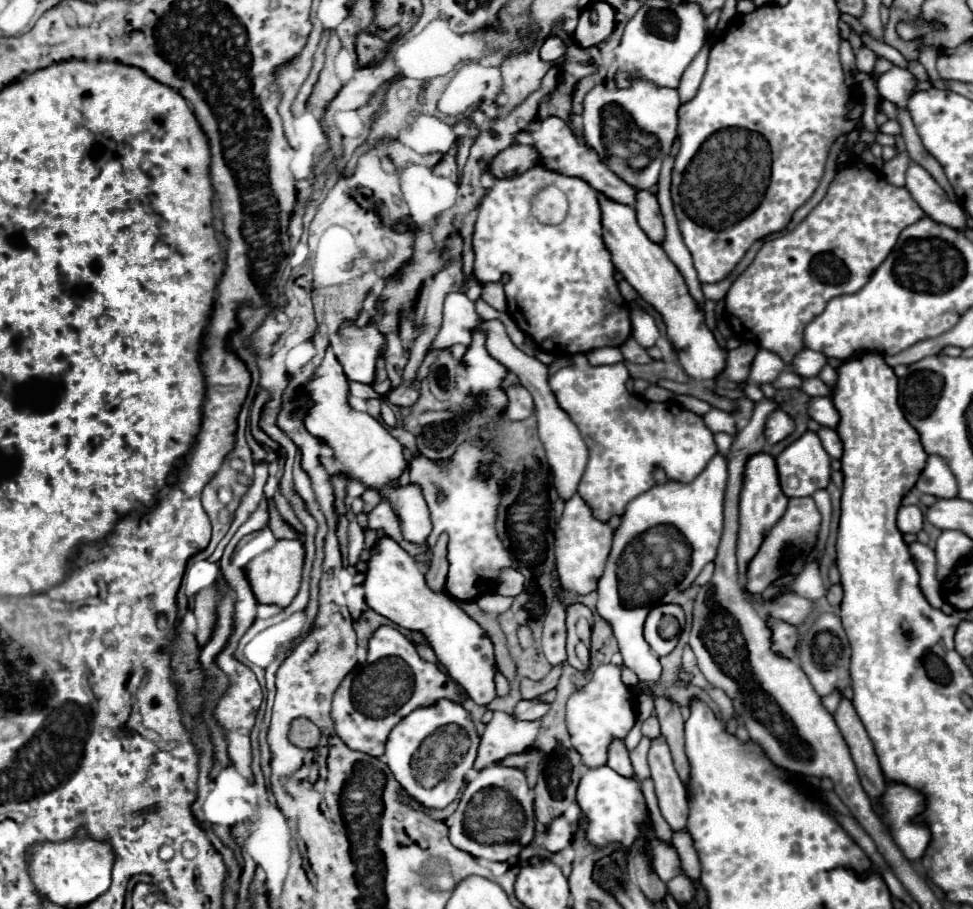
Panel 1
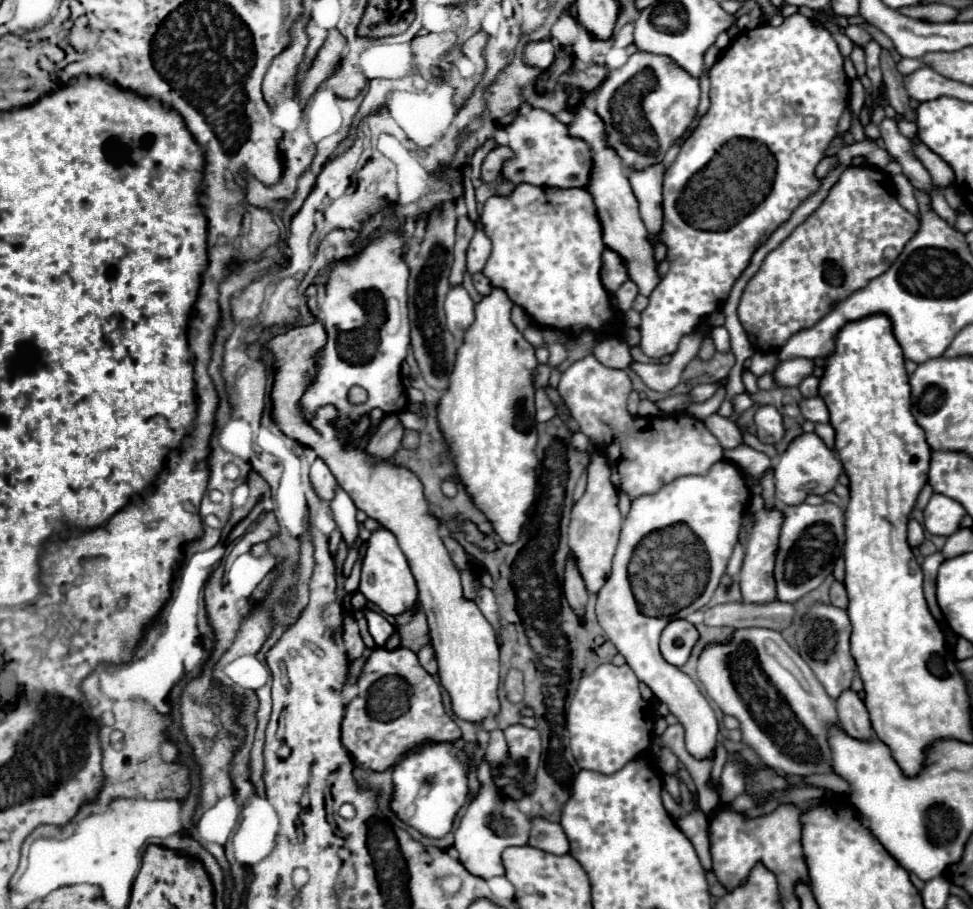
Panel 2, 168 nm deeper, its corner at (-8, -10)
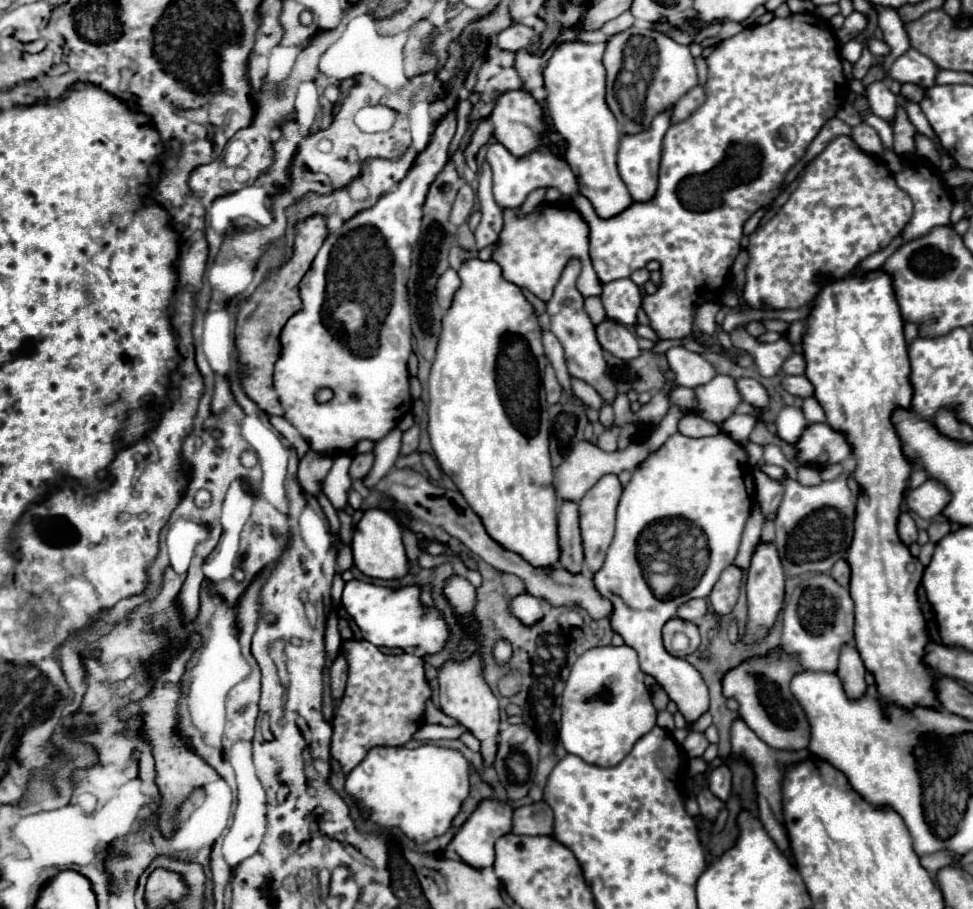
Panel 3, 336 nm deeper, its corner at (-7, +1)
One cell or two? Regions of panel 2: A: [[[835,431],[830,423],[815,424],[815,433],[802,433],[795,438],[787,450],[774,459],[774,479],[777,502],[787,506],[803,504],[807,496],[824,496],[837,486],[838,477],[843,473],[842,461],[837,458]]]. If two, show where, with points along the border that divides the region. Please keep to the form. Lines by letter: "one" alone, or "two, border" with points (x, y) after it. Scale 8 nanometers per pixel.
A: two, border (814, 433), (824, 444), (835, 453)

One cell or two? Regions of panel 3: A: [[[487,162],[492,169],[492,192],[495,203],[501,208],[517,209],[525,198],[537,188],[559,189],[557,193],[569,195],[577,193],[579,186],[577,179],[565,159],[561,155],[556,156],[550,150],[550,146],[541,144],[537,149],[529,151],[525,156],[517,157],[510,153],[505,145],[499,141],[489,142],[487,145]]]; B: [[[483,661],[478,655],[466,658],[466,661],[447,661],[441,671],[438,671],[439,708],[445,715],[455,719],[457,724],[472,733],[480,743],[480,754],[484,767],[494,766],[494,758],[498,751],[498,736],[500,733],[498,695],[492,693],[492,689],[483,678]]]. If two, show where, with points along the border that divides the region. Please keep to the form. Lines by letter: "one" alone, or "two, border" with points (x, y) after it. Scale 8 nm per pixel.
A: one
B: one

